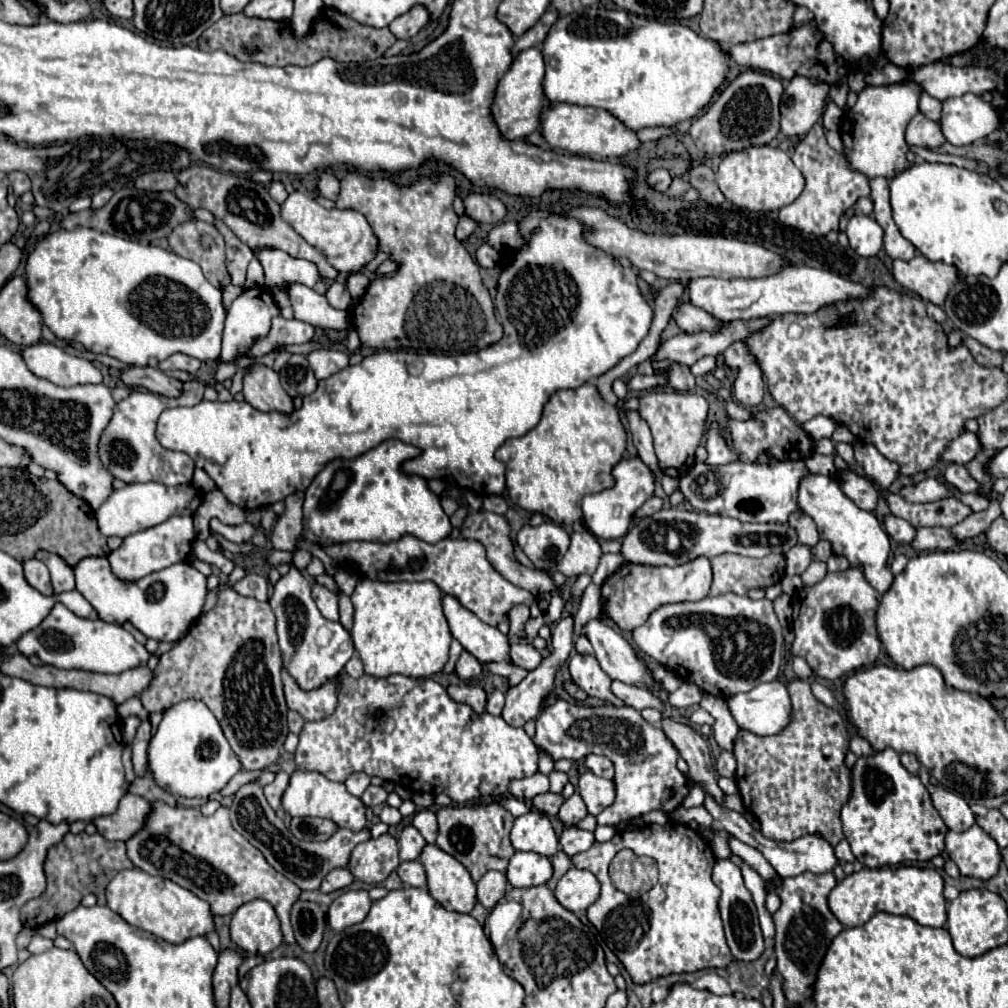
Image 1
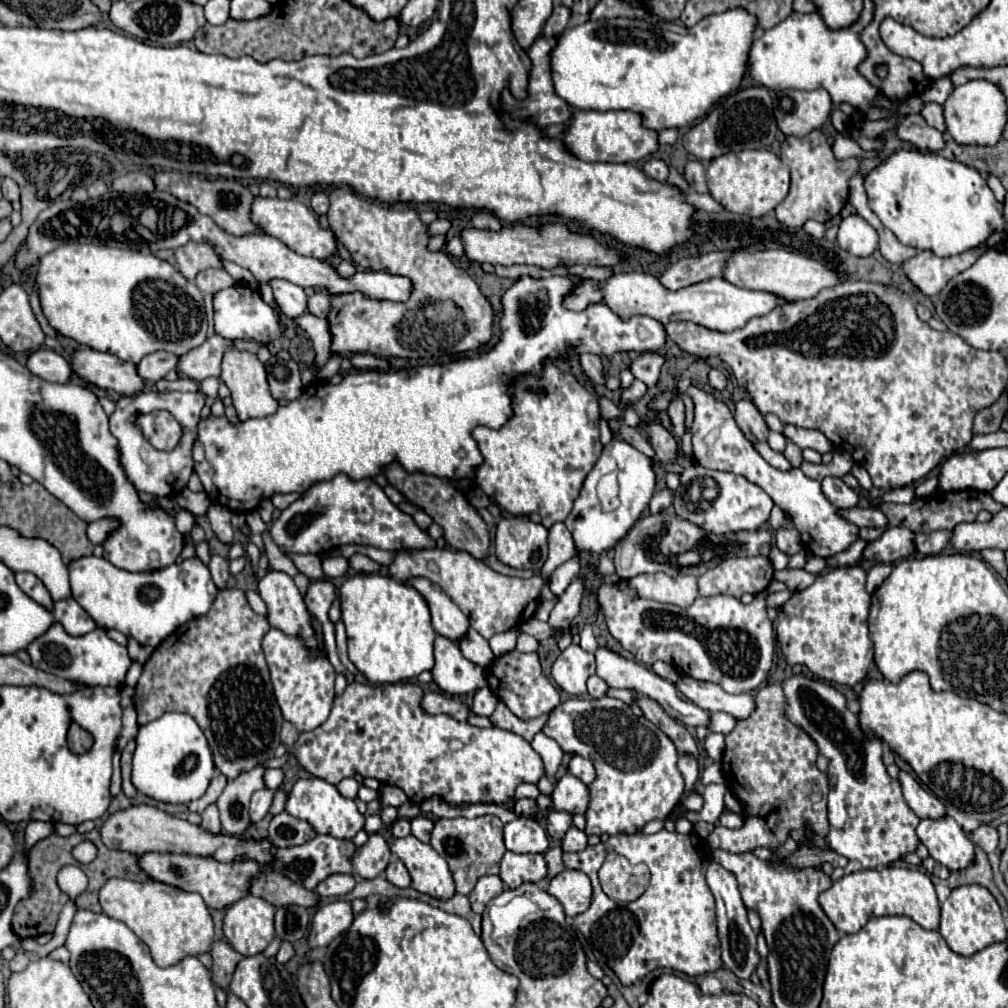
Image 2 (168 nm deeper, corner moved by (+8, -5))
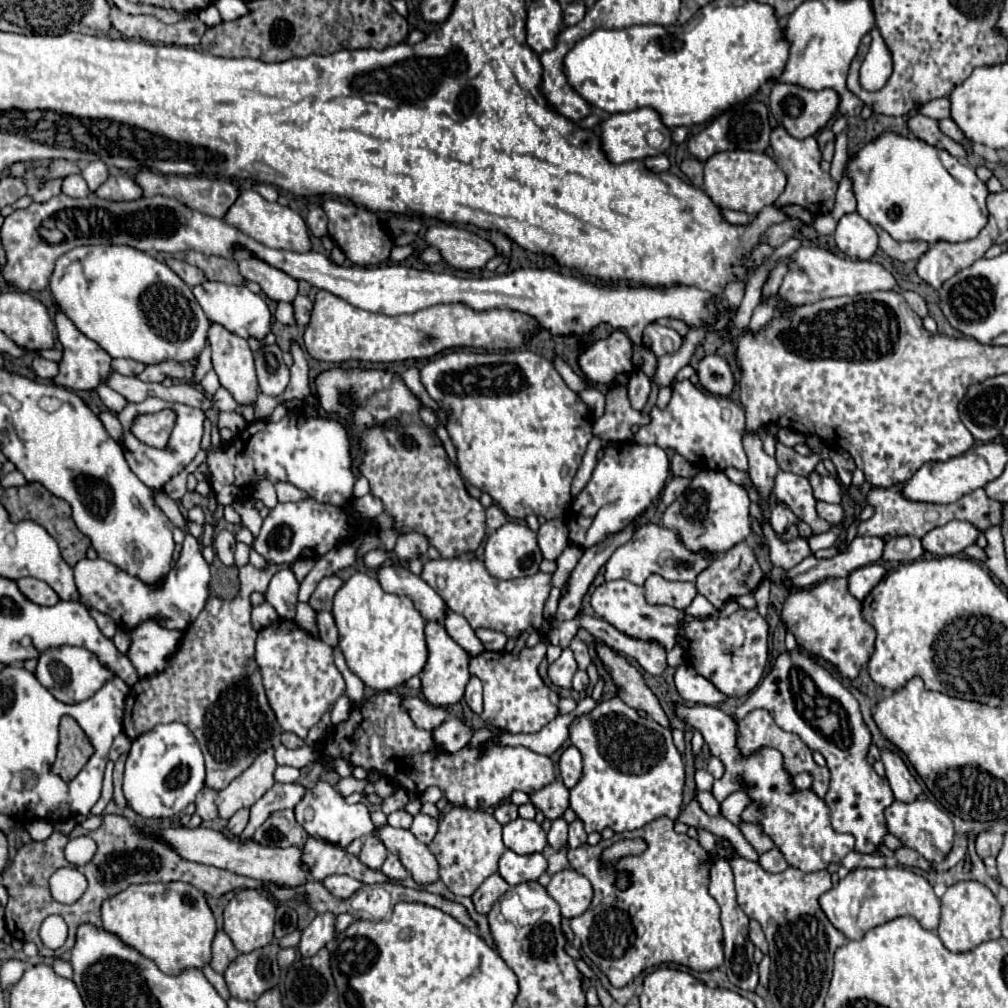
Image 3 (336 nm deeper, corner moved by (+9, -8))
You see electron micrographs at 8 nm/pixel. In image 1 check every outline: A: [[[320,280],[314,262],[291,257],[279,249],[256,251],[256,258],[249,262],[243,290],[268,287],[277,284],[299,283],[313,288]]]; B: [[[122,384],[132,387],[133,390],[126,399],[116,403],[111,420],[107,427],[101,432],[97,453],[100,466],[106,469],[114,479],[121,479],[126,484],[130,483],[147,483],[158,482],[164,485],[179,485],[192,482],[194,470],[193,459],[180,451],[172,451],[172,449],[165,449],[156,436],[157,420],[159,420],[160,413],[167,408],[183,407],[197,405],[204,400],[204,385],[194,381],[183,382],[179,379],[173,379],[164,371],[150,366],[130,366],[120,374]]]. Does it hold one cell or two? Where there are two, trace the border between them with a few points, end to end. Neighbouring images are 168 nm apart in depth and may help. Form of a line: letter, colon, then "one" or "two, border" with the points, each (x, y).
A: two, border (255, 259), (262, 266), (263, 280), (266, 286)
B: two, border (184, 383), (182, 392), (177, 397), (162, 396), (143, 387), (133, 389)

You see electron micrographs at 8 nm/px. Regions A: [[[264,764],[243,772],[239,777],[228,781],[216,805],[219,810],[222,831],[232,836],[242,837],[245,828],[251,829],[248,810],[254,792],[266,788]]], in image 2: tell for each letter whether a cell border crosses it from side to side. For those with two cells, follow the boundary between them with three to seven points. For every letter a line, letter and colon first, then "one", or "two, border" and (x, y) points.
A: one

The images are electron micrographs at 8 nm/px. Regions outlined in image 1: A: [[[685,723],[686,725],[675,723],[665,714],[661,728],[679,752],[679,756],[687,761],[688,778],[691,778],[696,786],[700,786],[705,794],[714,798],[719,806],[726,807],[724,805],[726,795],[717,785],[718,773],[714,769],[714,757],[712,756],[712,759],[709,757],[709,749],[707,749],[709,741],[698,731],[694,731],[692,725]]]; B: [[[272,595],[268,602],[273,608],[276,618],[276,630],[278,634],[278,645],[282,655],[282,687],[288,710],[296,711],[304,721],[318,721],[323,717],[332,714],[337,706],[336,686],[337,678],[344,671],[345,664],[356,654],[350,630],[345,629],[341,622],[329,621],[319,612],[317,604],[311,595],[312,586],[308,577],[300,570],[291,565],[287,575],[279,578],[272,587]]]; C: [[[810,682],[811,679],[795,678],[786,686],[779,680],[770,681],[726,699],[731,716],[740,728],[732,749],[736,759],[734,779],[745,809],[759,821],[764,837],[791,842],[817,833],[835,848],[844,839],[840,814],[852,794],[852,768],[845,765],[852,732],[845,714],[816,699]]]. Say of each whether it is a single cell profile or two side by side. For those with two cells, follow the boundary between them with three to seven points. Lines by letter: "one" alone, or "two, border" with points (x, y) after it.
A: one
B: two, border (283, 669), (304, 690), (319, 688), (328, 680), (336, 680)
C: two, border (787, 686), (791, 720), (785, 728), (768, 736), (759, 736), (746, 729), (740, 730)

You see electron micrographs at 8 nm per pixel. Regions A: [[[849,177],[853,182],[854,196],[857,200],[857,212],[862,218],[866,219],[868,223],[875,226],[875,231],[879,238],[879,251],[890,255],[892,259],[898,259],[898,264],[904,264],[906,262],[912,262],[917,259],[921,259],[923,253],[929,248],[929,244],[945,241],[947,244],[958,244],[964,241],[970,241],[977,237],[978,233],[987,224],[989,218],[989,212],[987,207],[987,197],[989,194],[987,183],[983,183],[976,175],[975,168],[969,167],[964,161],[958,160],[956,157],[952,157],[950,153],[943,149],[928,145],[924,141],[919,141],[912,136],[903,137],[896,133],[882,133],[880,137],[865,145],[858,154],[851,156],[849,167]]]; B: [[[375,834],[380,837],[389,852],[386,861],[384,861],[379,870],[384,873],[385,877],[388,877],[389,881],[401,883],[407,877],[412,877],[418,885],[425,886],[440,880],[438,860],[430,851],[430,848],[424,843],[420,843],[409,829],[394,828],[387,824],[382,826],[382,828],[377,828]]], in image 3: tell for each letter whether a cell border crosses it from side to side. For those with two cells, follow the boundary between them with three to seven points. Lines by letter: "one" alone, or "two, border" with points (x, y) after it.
A: two, border (875, 226), (881, 226), (896, 240), (923, 240), (928, 244)
B: two, border (389, 853), (391, 852), (399, 860), (411, 876)

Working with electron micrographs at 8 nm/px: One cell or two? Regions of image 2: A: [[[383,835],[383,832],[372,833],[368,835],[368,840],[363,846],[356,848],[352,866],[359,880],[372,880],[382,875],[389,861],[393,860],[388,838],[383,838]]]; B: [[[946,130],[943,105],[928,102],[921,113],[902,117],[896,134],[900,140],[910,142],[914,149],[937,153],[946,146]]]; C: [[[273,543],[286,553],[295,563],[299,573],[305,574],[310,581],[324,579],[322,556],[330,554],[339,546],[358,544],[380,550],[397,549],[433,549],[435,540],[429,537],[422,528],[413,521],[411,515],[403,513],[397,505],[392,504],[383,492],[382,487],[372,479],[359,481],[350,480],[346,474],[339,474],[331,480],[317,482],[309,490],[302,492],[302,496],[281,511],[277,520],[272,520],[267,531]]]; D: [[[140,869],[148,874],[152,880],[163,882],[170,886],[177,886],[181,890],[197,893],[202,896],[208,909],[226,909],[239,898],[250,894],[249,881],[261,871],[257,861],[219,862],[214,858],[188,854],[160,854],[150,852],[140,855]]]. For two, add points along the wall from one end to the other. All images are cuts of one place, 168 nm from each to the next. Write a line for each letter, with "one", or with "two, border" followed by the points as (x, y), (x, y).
A: one
B: two, border (920, 113), (930, 125), (945, 134)
C: two, border (286, 553), (317, 553), (320, 555)
D: one

